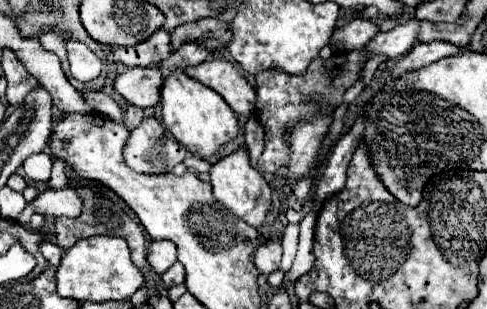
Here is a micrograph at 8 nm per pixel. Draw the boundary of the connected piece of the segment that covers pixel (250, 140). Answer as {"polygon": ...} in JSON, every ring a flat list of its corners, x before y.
{"polygon":[[251,116,251,120,247,120,243,130,245,130,245,146,249,148,251,160,253,160,253,166,255,166,261,152,263,152,263,126,257,122,255,116]]}

